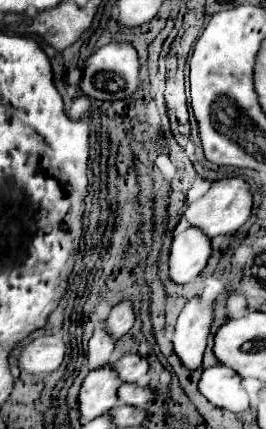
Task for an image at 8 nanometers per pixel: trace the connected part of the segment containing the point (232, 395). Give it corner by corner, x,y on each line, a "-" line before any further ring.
223,364
203,370
199,392
211,404
229,412
245,412
249,408
249,396
241,384
241,376

